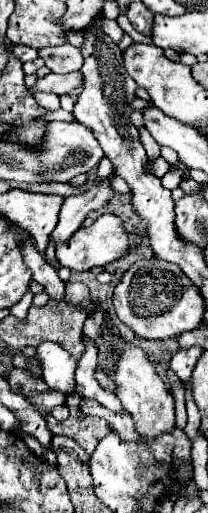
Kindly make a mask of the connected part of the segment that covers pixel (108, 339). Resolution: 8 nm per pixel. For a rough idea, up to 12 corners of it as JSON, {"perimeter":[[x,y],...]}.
{"perimeter":[[103,326],[83,334],[117,384],[135,430],[157,438],[175,428],[175,400],[139,346]]}

